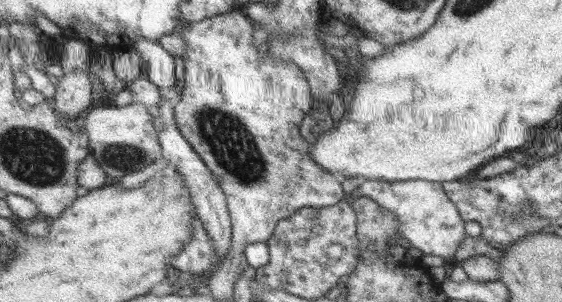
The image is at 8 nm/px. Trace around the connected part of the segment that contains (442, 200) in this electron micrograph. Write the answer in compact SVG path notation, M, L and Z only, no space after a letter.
M409 179L409 181L360 181L359 186L350 194L369 197L381 207L388 209L399 221L397 233L405 237L417 255L438 255L446 261L453 261L453 253L465 237L459 208L449 199L440 183L432 180Z

